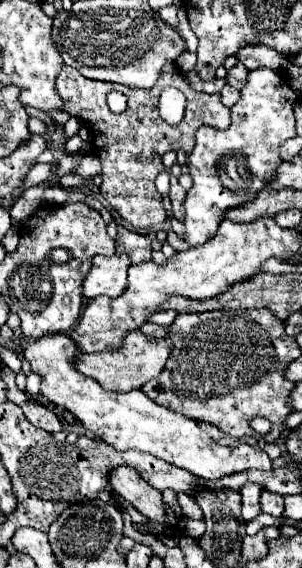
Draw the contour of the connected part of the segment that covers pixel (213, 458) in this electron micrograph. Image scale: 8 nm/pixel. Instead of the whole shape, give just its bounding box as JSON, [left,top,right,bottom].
[23,333,273,481]

